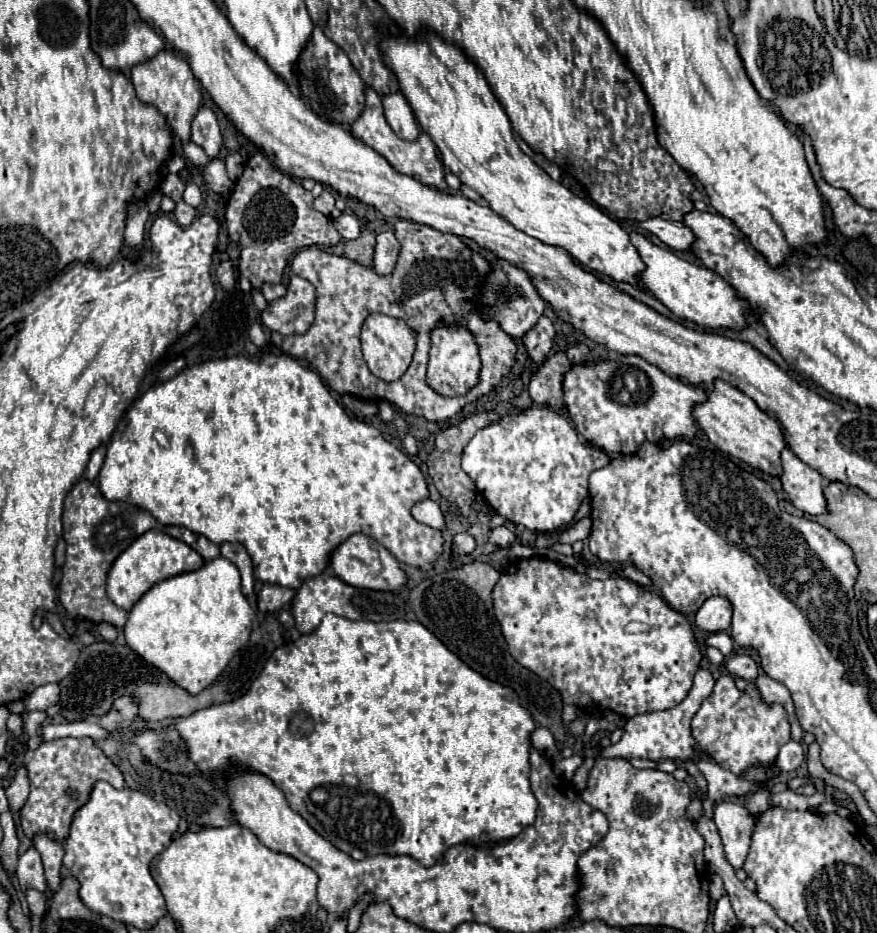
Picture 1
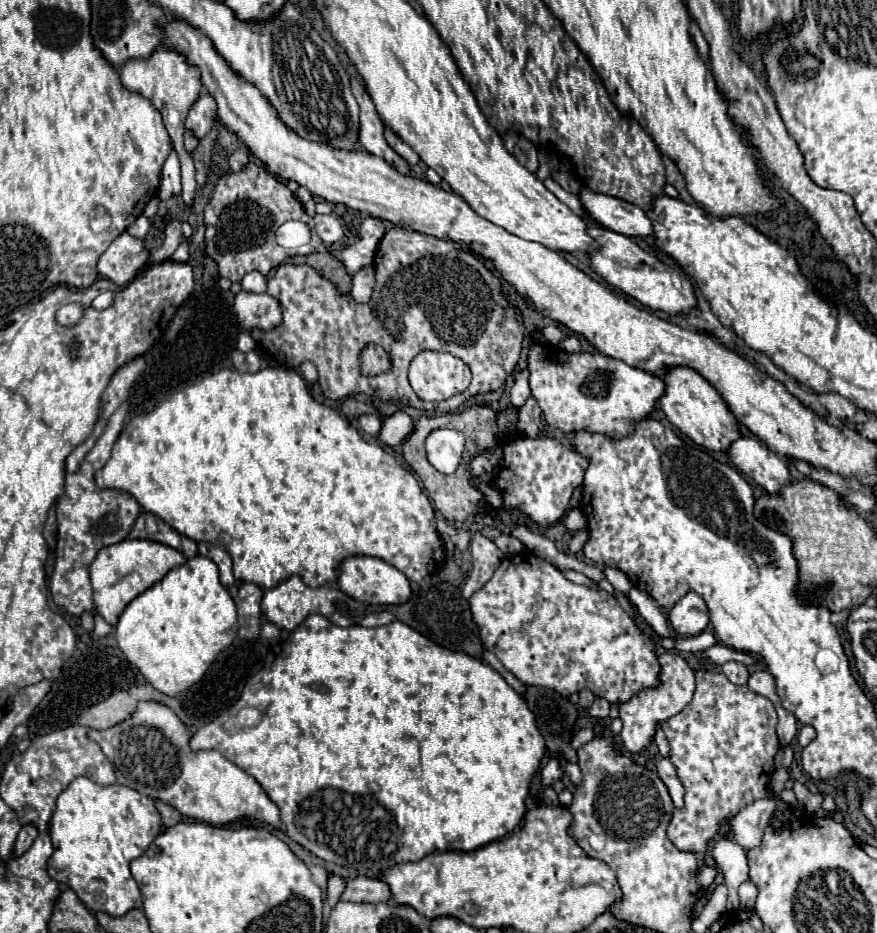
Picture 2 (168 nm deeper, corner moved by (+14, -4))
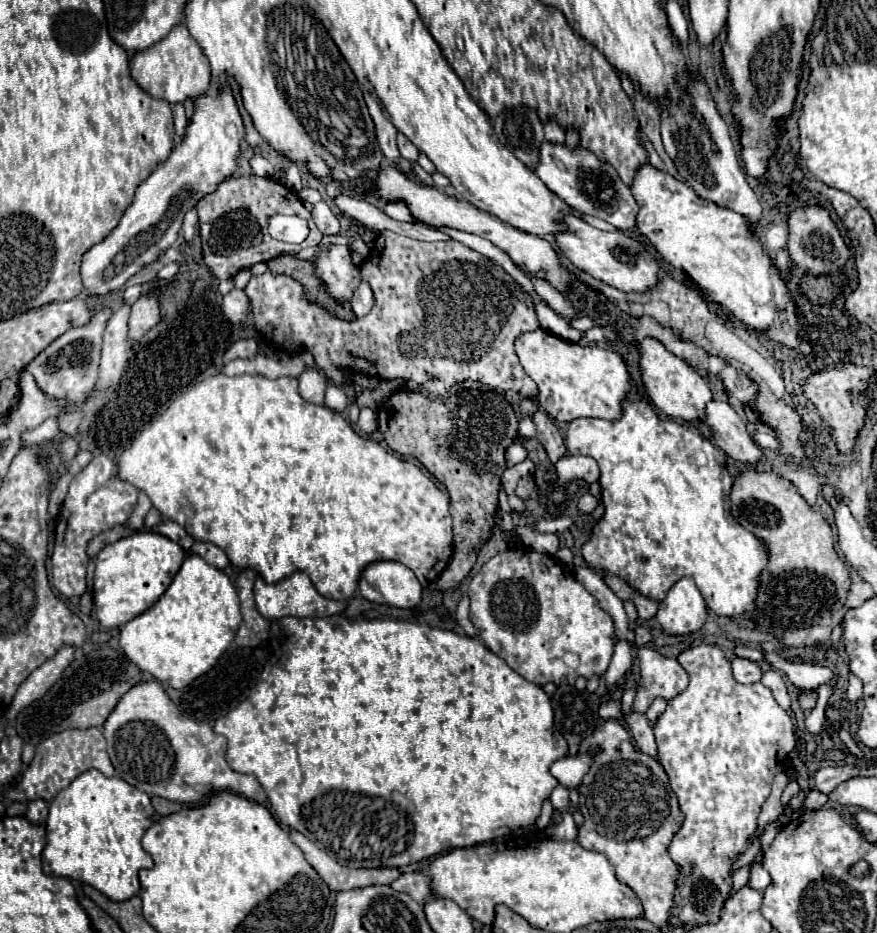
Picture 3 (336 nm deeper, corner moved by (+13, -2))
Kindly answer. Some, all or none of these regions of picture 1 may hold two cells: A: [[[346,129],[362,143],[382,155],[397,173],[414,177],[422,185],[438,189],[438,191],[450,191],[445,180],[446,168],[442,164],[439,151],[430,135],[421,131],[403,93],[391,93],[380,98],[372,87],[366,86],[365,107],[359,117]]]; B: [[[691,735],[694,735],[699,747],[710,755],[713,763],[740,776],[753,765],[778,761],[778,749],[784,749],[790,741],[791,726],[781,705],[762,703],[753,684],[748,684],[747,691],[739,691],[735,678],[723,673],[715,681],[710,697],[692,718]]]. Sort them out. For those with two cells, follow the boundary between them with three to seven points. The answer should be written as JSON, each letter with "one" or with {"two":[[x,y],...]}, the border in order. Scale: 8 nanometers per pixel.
{"A":{"two":[[382,98],[382,112],[385,121],[398,136],[406,140],[413,140],[421,131]]},"B":"one"}

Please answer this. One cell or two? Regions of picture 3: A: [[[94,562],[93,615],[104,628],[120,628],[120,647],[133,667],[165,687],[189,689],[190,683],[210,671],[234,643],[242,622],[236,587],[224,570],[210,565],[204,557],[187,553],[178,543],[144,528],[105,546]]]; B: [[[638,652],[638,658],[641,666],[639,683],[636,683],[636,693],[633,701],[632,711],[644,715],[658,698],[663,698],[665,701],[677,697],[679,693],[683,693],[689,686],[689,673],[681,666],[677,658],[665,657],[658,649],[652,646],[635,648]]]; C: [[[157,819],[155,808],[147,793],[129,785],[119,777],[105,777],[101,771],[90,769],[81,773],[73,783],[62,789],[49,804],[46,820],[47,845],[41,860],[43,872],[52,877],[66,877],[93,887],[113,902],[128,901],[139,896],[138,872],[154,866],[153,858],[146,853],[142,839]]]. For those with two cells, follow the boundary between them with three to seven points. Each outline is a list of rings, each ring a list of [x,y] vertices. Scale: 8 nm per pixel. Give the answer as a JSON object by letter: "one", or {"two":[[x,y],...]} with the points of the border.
{"A":{"two":[[187,553],[178,570],[161,594],[147,608],[119,627]]},"B":"one","C":"one"}

